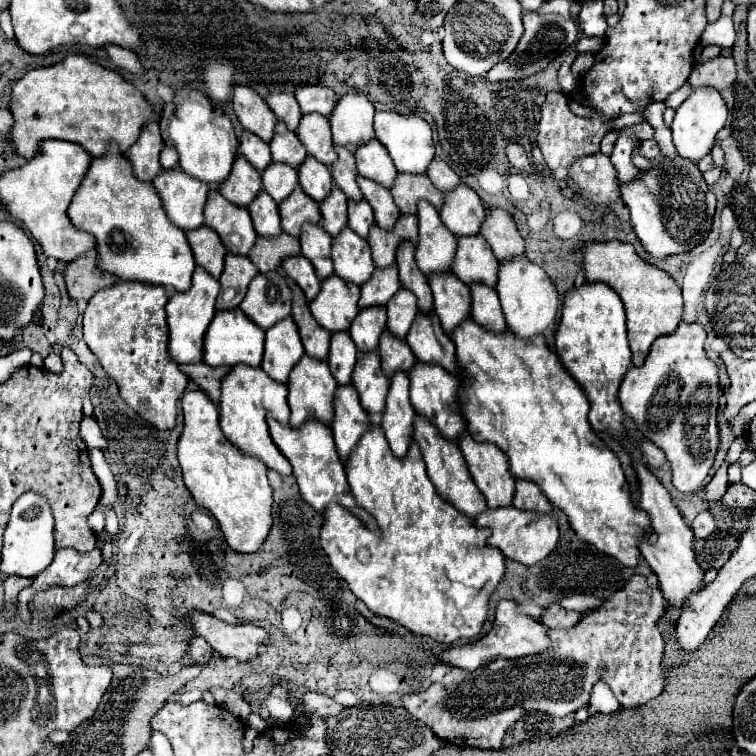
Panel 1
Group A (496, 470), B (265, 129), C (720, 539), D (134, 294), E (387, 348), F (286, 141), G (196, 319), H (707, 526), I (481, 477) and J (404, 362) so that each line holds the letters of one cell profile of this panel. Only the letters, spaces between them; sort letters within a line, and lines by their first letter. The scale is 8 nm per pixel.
A I
B
C
D
E J
F
G
H

